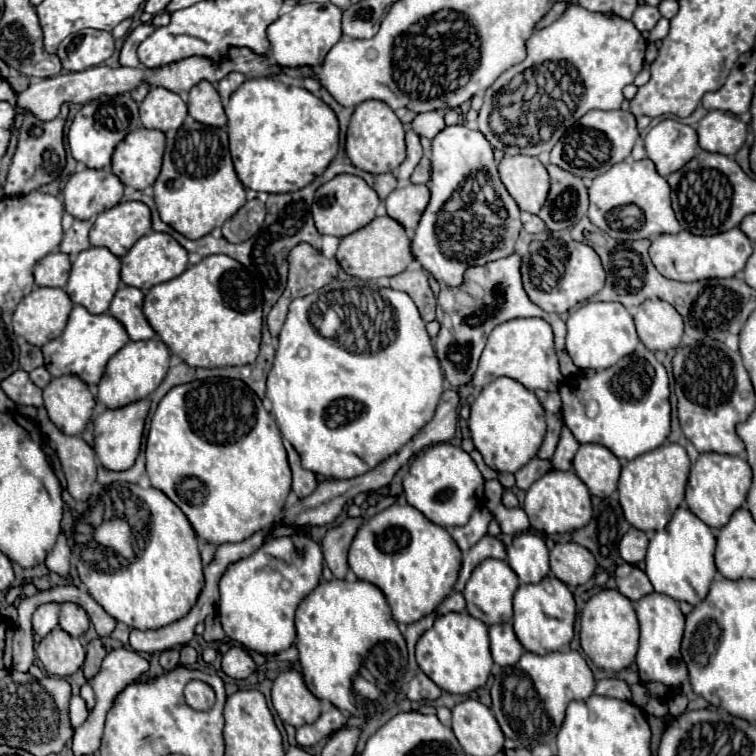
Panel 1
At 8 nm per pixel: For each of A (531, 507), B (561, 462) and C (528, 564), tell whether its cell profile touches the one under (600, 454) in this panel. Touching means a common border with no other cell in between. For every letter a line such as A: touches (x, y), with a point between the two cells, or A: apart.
A: touches (583, 482)
B: touches (574, 456)
C: apart

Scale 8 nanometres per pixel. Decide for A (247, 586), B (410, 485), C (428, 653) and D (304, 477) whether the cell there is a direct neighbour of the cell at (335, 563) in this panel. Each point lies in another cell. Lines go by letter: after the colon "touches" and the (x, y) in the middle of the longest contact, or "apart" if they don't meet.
A: touches (321, 552)
B: apart
C: apart
D: apart

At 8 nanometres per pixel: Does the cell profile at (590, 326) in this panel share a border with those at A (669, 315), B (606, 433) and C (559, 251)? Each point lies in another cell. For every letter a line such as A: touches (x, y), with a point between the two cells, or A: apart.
A: touches (636, 329)
B: touches (617, 361)
C: touches (577, 306)

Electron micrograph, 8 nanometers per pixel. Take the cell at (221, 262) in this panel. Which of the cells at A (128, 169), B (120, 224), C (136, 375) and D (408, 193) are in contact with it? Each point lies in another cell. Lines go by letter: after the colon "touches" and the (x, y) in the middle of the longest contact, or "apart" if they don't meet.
A: apart
B: apart
C: touches (165, 344)
D: apart

